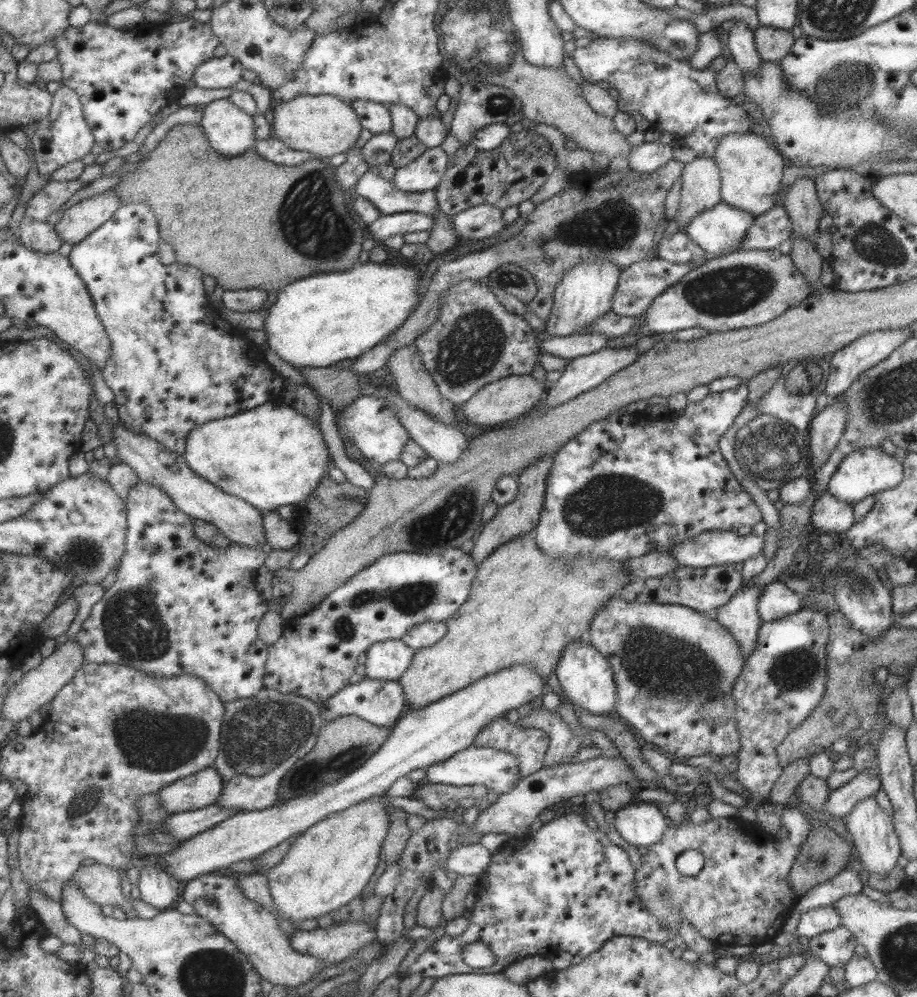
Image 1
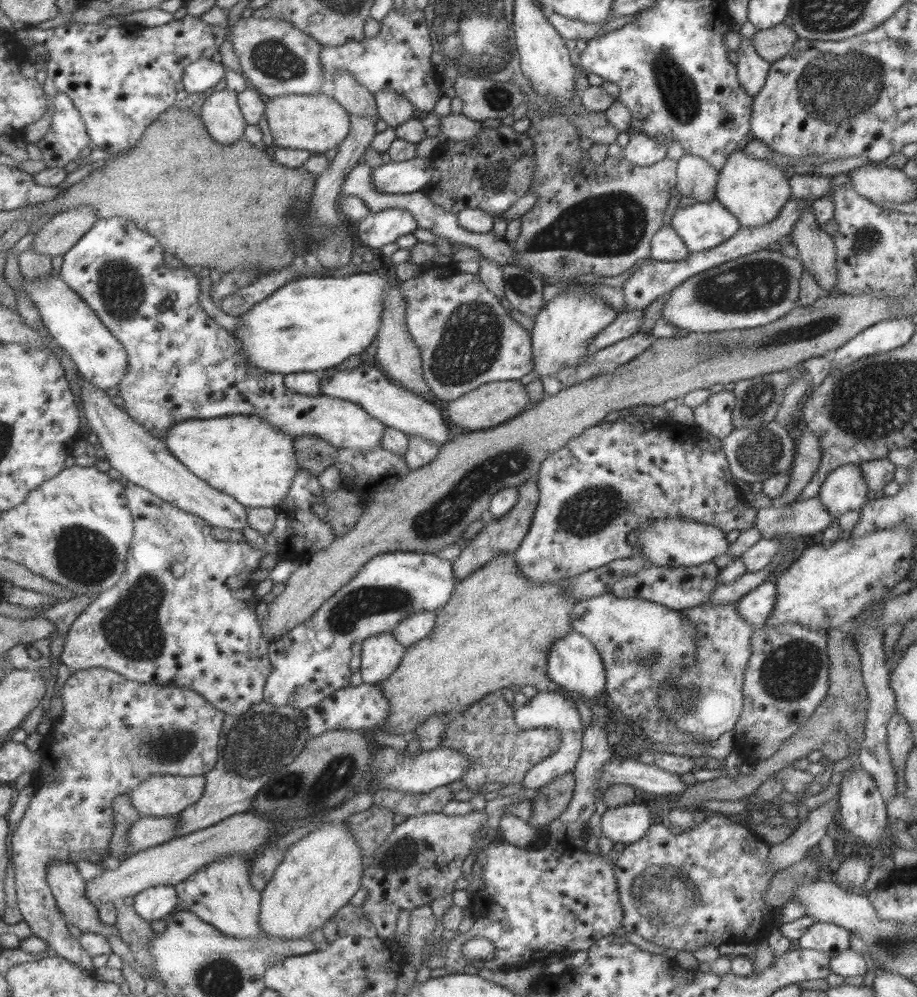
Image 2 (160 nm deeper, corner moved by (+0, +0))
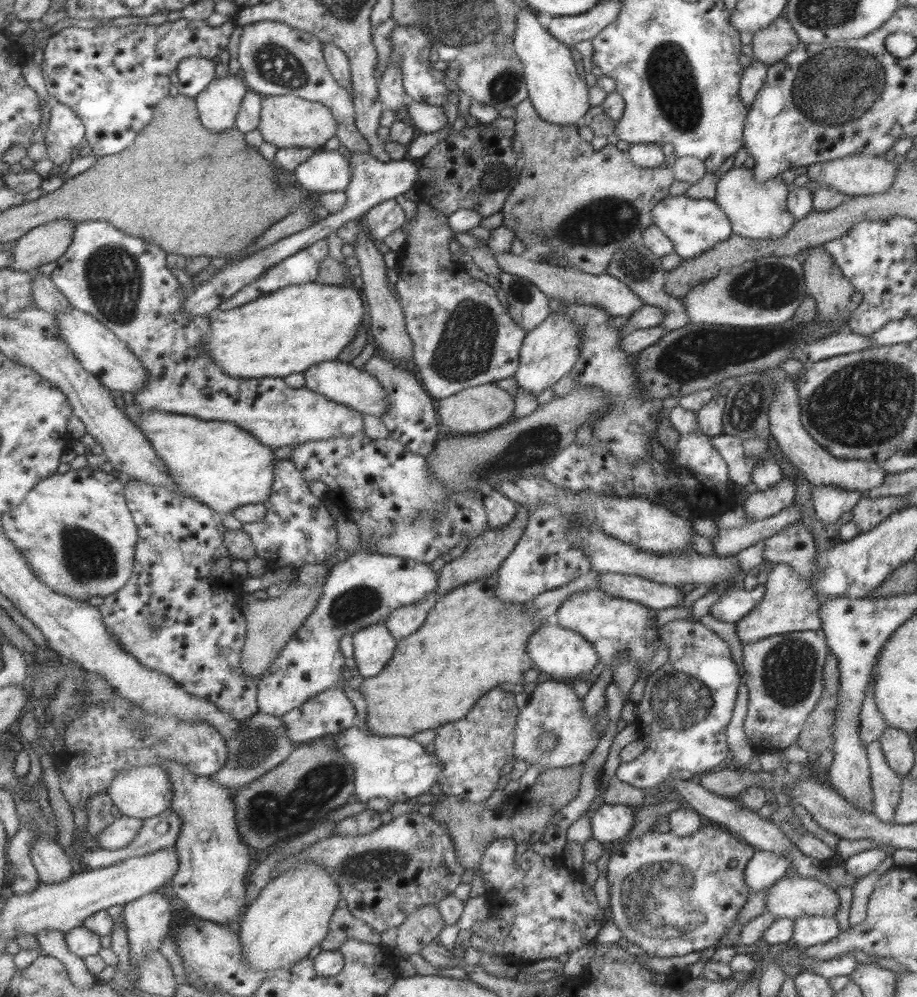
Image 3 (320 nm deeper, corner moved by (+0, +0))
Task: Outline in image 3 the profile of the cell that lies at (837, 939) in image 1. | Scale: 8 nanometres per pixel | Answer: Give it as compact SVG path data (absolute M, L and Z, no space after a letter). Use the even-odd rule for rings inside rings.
M799 916L793 920L793 934L790 942L805 949L808 946L831 942L839 932L839 926L834 917Z

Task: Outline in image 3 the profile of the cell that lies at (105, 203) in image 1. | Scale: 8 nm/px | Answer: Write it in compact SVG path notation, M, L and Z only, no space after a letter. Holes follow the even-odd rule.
M59 219L29 231L10 249L12 261L7 268L33 273L41 265L56 261L71 244L75 224L71 220Z

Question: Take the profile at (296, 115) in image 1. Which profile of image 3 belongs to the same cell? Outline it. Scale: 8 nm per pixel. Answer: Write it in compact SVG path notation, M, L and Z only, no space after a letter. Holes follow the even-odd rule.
M266 95L262 96L260 103L259 124L256 126L256 129L260 132L262 142L273 144L277 149L303 147L320 150L327 139L335 136L336 126L332 114L319 102L307 101L291 95Z

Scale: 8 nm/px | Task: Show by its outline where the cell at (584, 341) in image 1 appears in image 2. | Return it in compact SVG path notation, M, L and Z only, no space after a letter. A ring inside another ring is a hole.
M643 310L620 311L615 317L615 320L613 320L607 328L601 330L599 334L596 334L589 341L586 349L588 350L591 346L602 349L618 340L635 334L642 323L642 311Z

